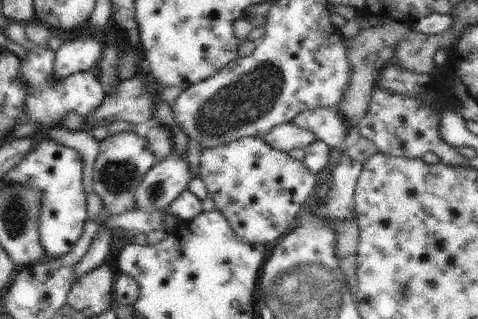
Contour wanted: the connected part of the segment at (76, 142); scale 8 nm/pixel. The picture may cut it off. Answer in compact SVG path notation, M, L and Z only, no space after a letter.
M64 126L52 127L52 130L48 130L44 134L80 153L83 158L83 189L86 194L95 192L93 187L93 166L99 155L100 141L94 138L92 134L80 130L70 131Z

